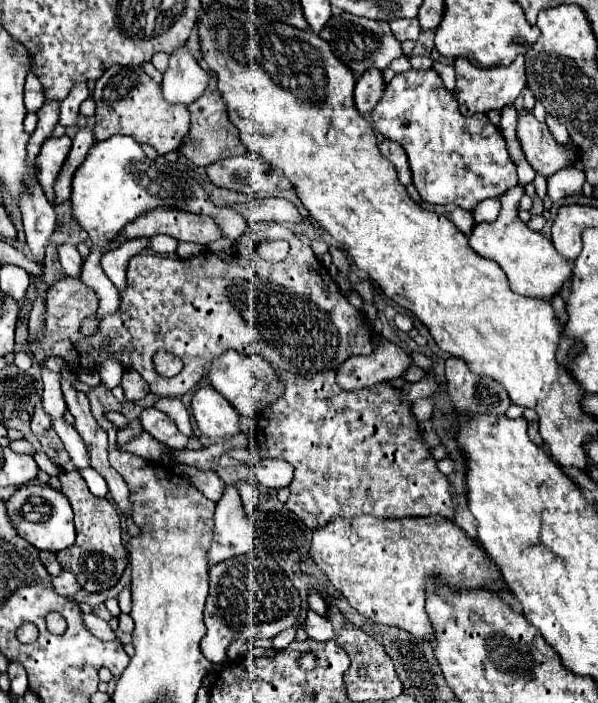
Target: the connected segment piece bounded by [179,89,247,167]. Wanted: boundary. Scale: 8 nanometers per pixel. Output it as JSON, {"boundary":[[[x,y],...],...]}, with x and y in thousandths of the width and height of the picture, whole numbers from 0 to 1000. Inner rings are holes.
{"boundary":[[[346,127],[336,135],[336,141],[323,144],[316,149],[316,161],[319,161],[319,183],[316,183],[316,192],[309,195],[309,201],[303,203],[299,215],[319,232],[346,238],[349,232],[356,232],[363,226],[376,226],[376,223],[386,223],[386,220],[406,220],[406,218],[413,218],[413,212],[400,212],[400,186],[383,172],[376,144],[370,141],[370,132],[363,127],[360,129]]]}

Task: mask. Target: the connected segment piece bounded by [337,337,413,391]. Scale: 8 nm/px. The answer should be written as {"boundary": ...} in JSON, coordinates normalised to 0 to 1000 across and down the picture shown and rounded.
{"boundary":[[[634,479],[630,494],[614,508],[584,508],[564,528],[564,542],[574,553],[590,556],[604,550],[634,548],[674,536],[691,519],[691,511],[657,485]]]}

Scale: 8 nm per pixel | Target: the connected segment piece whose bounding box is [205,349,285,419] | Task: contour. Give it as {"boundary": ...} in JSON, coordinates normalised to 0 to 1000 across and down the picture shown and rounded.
{"boundary":[[[376,499],[373,505],[360,508],[353,514],[353,519],[346,522],[343,539],[356,548],[356,553],[363,553],[403,590],[410,593],[430,593],[446,573],[460,570],[470,559],[473,559],[473,545],[460,536],[457,522],[450,522],[450,516],[443,511],[436,511],[433,505],[400,505],[396,499]]]}

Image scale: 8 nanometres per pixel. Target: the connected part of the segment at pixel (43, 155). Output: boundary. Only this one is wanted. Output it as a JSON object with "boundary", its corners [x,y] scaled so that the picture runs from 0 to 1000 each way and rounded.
{"boundary":[[[112,192],[82,195],[72,203],[72,209],[69,209],[65,220],[62,220],[62,229],[59,229],[59,235],[62,235],[62,257],[72,266],[72,275],[82,283],[82,289],[92,286],[89,263],[92,263],[92,255],[95,255],[102,238],[105,238],[105,229],[115,220],[115,212],[119,212],[119,198]]]}

